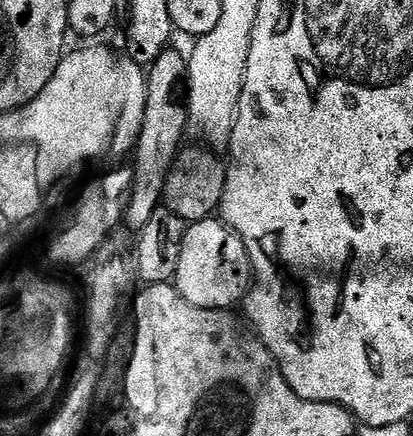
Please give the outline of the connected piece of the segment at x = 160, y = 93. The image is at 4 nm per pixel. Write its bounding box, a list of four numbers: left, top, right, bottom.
[123,47,189,235]

